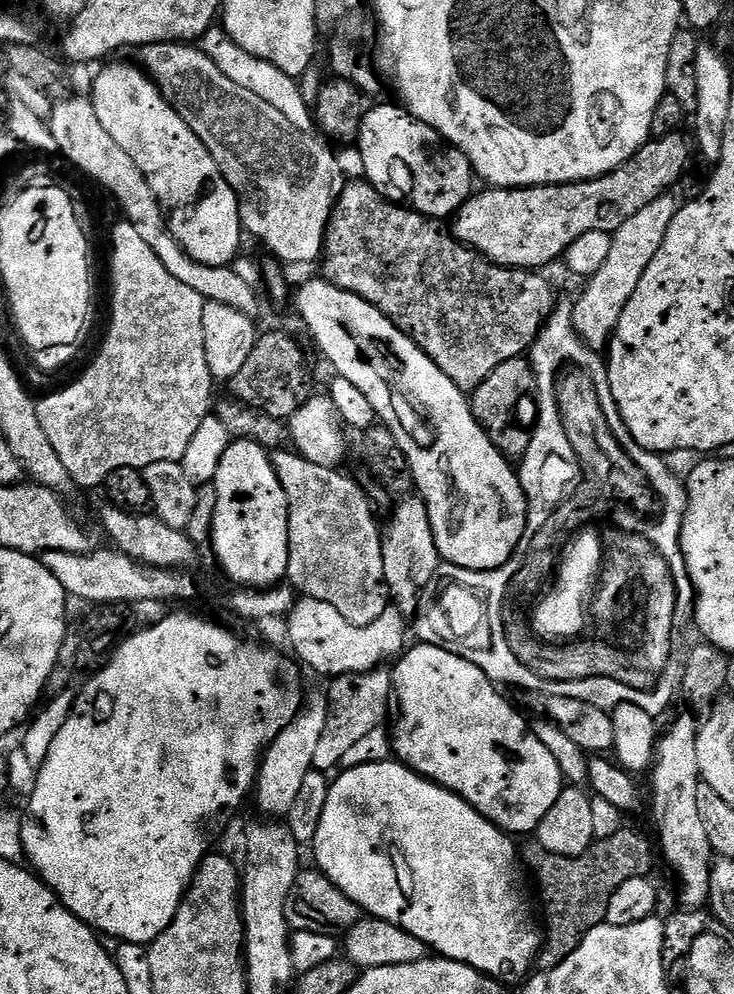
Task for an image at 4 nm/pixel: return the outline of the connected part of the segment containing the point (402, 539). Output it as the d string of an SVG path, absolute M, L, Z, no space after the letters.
M413 494L397 499L396 509L388 520L388 528L383 529L382 558L384 559L384 580L388 584L391 603L406 618L415 617L420 610L422 594L429 584L437 579L441 566L438 546L434 542L434 530L430 526L428 507L419 495Z

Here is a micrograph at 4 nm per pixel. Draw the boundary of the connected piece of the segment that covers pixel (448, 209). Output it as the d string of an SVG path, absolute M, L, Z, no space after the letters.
M380 104L377 108L369 107L360 127L358 149L365 163L368 183L373 184L392 204L402 204L405 208L411 208L412 211L420 212L424 216L452 218L468 201L468 197L473 195L472 164L464 157L463 151L443 140L430 125L424 123L423 119L417 118L403 106L395 108L392 104Z

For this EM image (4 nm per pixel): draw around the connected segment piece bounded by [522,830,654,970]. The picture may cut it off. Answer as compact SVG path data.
M621 830L618 834L614 834L614 838L596 840L580 856L554 854L550 850L546 850L546 846L542 846L539 840L535 838L529 840L529 844L522 848L522 860L526 868L526 863L528 863L529 870L536 875L536 884L540 887L540 900L544 903L542 943L538 964L541 969L547 970L557 968L584 941L590 930L594 930L607 921L610 898L614 896L614 890L618 890L618 886L622 886L622 882L635 876L647 877L649 875L648 871L652 868L654 848L653 845L652 848L648 845L648 840L642 833L628 832L628 830Z

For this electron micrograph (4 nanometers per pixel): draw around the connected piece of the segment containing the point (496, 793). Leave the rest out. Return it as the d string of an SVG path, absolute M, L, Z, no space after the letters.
M420 642L417 645L417 648L409 647L391 669L394 700L400 703L396 725L390 728L395 759L407 764L425 780L461 796L475 812L485 816L497 828L503 828L509 834L535 833L542 818L550 814L550 806L558 802L566 787L558 762L554 762L550 750L538 742L529 721L520 717L519 710L472 660L450 654L450 650L433 644Z

